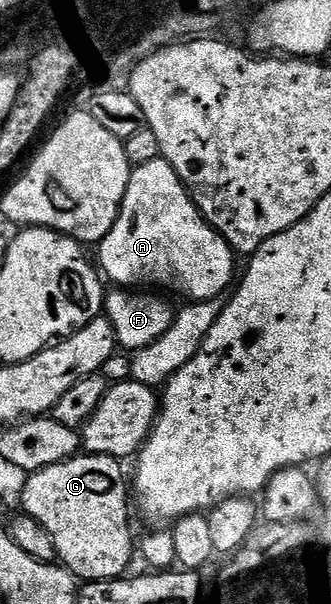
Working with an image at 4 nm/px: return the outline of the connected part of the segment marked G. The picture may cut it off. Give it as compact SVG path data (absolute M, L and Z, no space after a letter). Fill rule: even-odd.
M85 453L27 475L23 513L50 532L57 559L85 583L111 582L129 573L132 550L134 554L132 526L128 523L130 482L124 479L120 466L115 458Z

